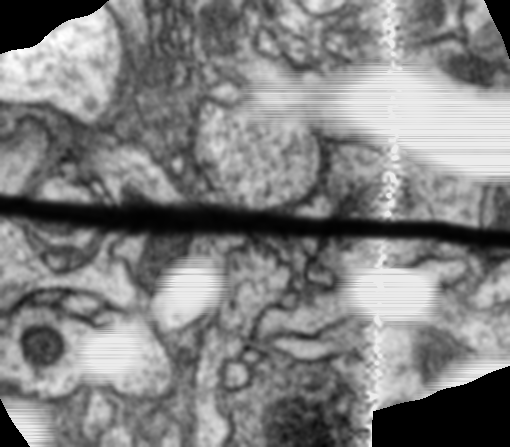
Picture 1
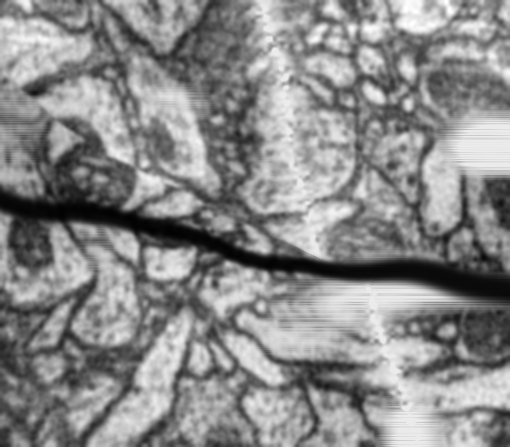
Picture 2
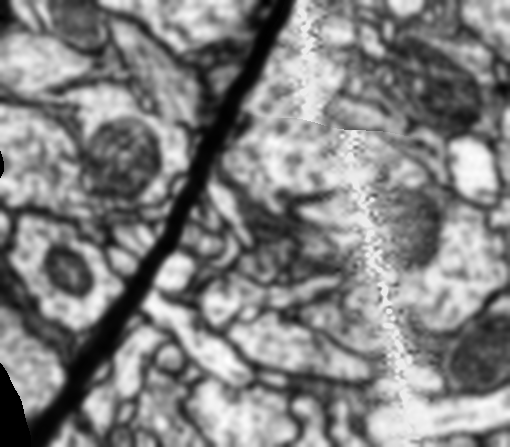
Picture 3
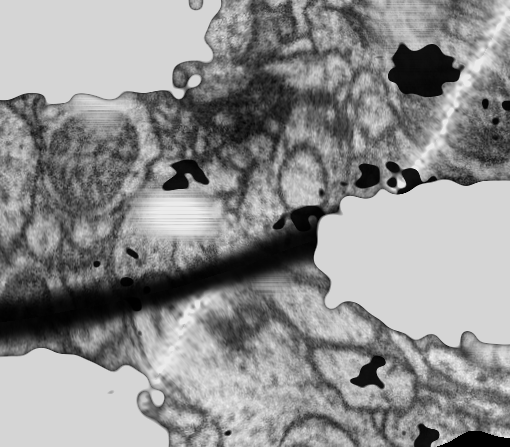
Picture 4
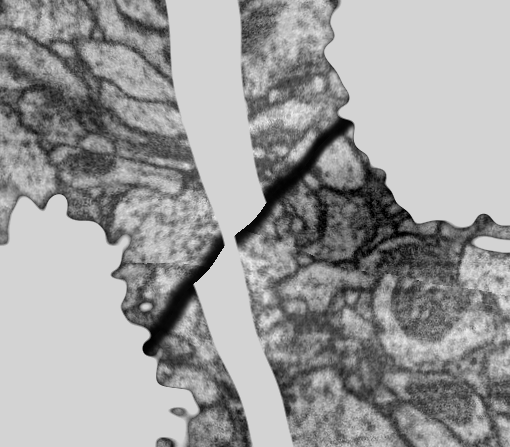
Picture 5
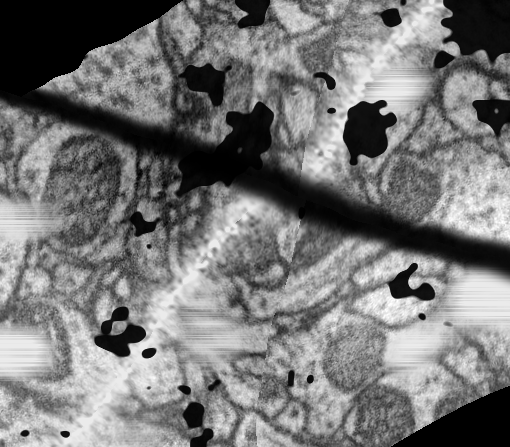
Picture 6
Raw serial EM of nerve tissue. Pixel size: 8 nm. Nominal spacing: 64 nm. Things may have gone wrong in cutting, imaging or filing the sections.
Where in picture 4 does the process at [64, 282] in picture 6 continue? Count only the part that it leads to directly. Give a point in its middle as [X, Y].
[81, 233]

